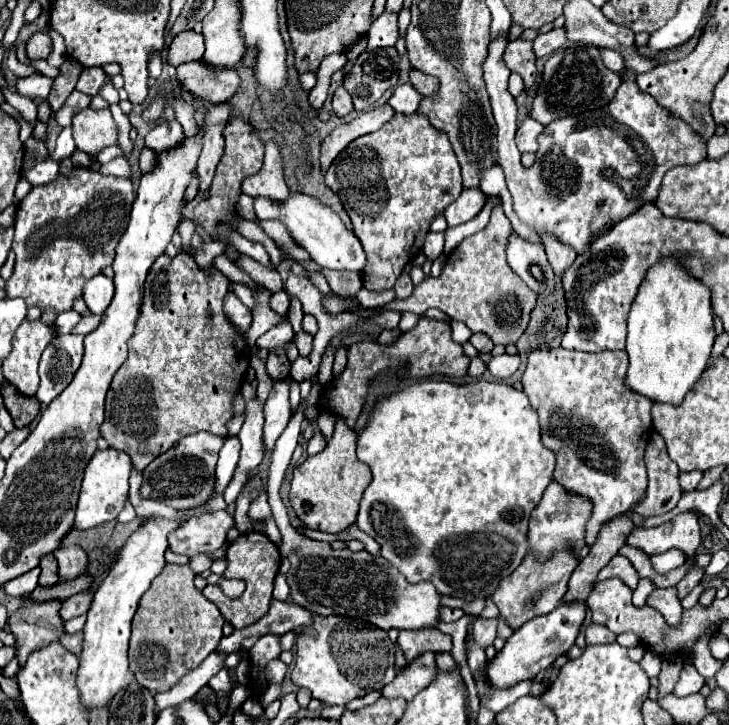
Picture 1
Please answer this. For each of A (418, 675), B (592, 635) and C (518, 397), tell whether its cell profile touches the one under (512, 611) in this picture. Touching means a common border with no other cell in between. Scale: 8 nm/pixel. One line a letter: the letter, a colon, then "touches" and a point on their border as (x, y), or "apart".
A: apart
B: apart
C: touches (508, 575)

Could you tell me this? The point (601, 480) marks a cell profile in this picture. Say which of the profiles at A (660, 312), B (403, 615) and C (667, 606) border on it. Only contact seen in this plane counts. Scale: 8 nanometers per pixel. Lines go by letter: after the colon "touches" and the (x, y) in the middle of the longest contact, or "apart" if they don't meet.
A: touches (627, 387)
B: apart
C: apart

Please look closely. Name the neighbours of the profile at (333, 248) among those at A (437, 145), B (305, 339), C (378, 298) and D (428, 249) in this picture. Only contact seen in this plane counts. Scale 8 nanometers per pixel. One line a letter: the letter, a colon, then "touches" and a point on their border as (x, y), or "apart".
A: touches (362, 248)
B: apart
C: apart
D: apart

